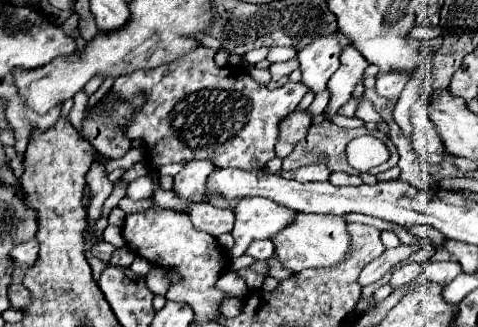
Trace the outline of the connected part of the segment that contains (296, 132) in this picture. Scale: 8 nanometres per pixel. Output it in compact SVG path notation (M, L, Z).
M295 111L279 123L279 137L275 143L275 155L287 157L293 147L307 135L311 127L311 115L307 111Z

